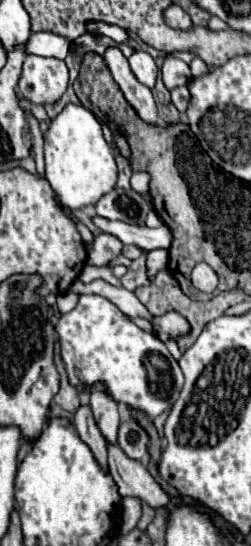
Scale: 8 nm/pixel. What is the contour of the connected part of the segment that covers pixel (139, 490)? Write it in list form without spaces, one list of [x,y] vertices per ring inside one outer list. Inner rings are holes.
[[[108,444],[108,466],[110,476],[114,478],[118,486],[118,494],[122,498],[138,498],[142,504],[154,508],[154,510],[166,510],[166,516],[170,514],[170,498],[160,488],[160,484],[150,476],[150,472],[144,468],[142,462],[130,460],[120,446]]]

